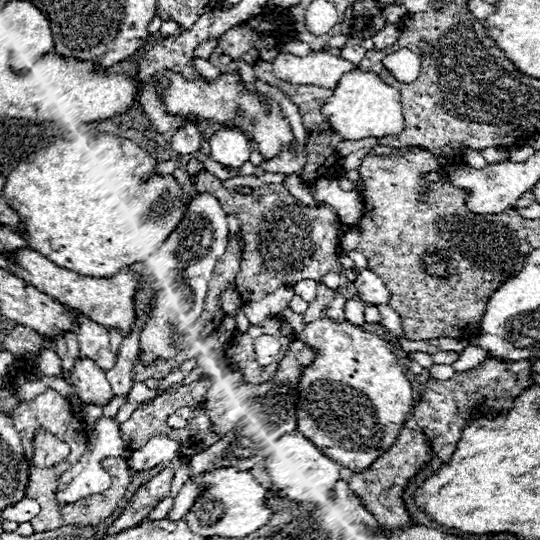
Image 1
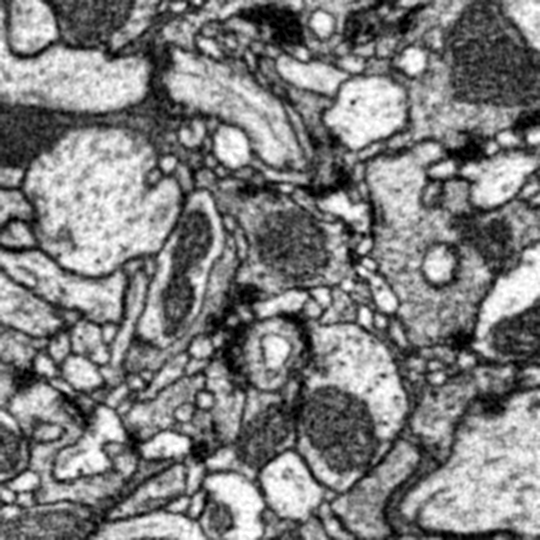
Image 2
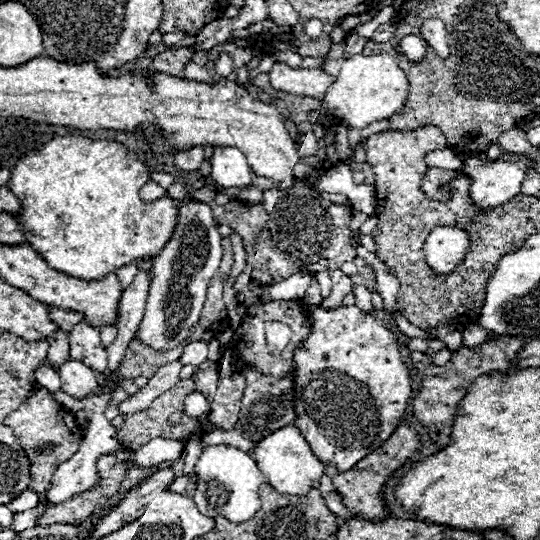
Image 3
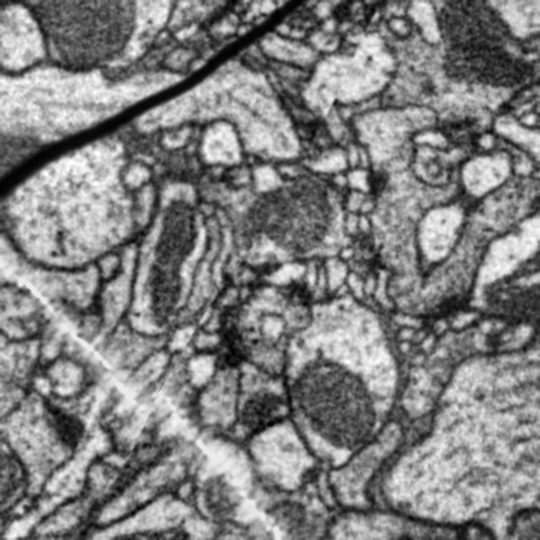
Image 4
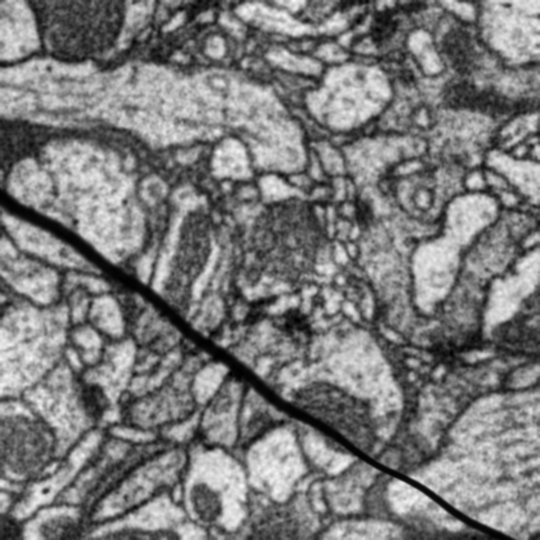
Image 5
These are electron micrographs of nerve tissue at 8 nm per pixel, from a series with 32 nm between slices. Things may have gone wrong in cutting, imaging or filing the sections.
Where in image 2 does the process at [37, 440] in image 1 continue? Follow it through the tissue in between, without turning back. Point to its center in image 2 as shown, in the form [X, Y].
[49, 432]

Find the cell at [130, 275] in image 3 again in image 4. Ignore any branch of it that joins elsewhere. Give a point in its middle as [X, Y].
[108, 265]

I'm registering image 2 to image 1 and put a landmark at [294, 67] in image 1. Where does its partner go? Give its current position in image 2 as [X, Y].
[296, 72]

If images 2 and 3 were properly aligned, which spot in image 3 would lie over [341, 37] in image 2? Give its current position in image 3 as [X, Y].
[331, 41]

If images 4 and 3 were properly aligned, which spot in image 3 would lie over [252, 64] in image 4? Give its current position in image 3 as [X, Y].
[261, 94]

